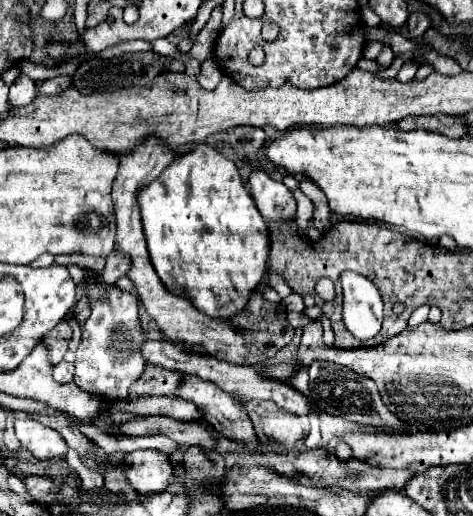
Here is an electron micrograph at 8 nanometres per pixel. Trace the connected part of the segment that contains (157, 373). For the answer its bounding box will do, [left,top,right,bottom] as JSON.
[130,364,182,396]

